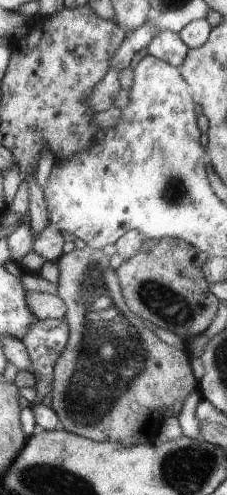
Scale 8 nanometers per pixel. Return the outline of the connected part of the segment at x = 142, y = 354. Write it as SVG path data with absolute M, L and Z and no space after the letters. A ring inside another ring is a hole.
M85 246L81 249L74 249L69 253L63 254L57 261L60 269L58 295L66 305L66 316L64 319L68 325L68 342L63 355L54 365L54 373L51 381L51 407L63 424L65 431L98 442L112 441L119 442L124 446L136 446L143 443L145 439L154 438L163 421L170 416L177 415L181 411L186 395L189 395L191 391L197 389L198 379L193 376L190 363L191 357L188 351L180 351L163 342L151 329L148 329L145 324L143 324L140 317L137 317L128 309L121 291L121 284L117 272L111 268L109 261L110 257L105 254L102 249L95 249L89 246Z

